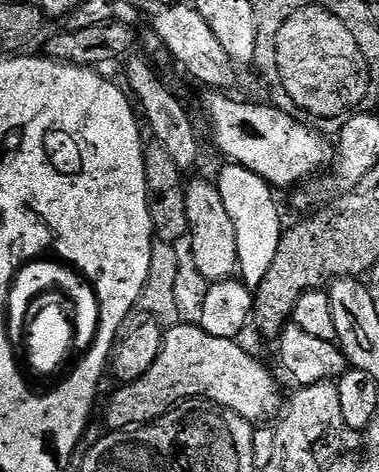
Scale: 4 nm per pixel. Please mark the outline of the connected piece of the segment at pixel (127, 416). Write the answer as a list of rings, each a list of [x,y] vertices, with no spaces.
[[[179,322],[167,327],[160,354],[156,354],[156,362],[152,362],[148,374],[130,384],[122,384],[119,392],[107,402],[107,429],[129,430],[152,424],[171,408],[191,400],[209,400],[251,422],[273,421],[284,408],[282,388],[277,378],[238,343],[237,339],[216,338],[196,324]]]

